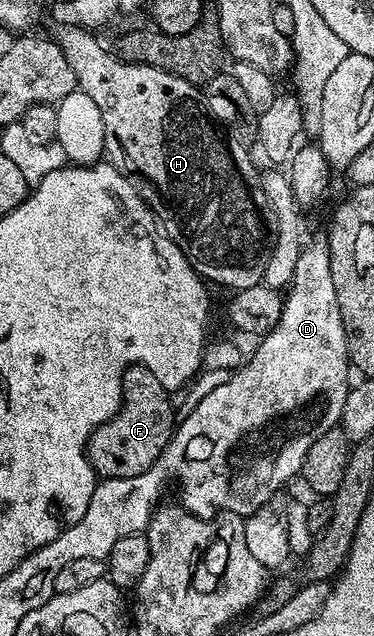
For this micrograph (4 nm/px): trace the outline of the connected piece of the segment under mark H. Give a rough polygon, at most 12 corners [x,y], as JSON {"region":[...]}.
{"region":[[54,39],[205,281],[261,283],[272,207],[197,85]]}

